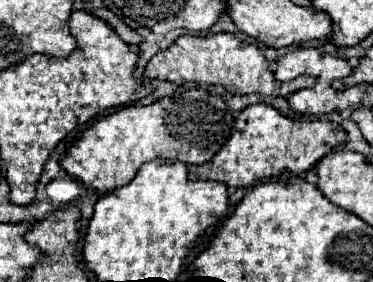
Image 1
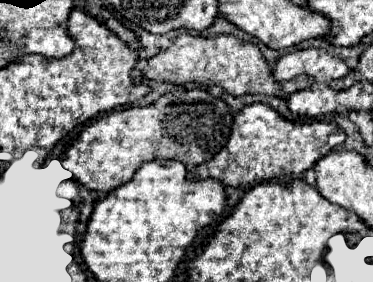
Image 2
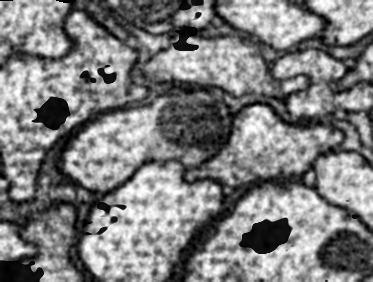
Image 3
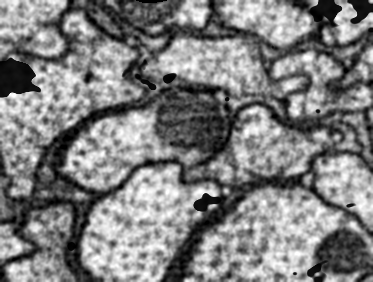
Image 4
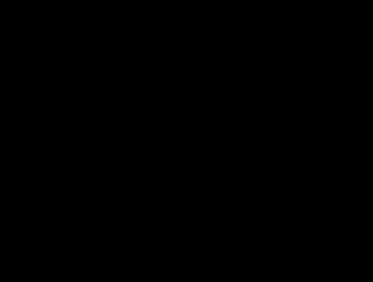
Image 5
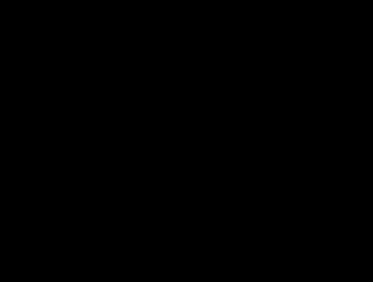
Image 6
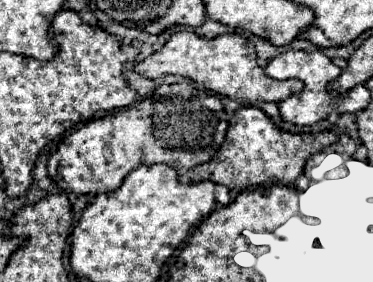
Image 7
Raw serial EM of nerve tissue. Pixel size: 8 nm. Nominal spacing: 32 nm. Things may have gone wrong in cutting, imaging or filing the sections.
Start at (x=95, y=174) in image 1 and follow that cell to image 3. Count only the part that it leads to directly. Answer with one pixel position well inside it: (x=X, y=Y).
(x=190, y=127)

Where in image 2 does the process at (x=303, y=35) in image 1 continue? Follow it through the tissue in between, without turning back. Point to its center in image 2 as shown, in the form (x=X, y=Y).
(x=263, y=15)

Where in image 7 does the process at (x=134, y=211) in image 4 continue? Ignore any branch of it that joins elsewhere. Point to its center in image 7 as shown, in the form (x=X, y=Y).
(x=124, y=240)

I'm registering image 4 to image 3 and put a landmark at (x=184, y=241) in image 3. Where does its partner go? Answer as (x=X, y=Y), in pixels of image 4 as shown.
(x=184, y=241)

